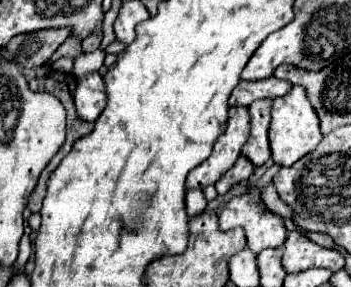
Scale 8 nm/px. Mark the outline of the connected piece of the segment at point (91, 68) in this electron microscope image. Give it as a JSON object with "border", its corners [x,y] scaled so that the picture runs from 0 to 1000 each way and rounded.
{"border":[[[271,174],[259,188],[231,188],[225,202],[214,202],[214,230],[208,230],[208,258],[219,272],[254,258],[254,251],[271,251],[293,230],[293,202],[299,202],[299,181],[293,174]]]}

